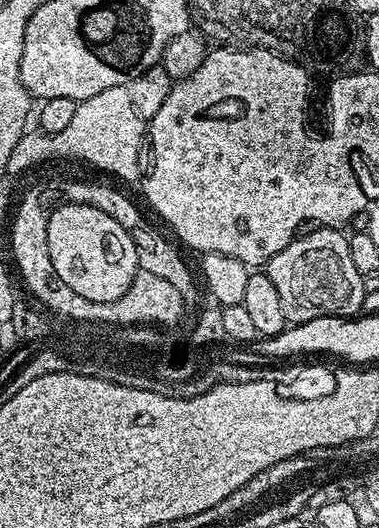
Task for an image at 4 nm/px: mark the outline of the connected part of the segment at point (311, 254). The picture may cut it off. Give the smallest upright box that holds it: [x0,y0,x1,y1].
[265,227,363,325]

